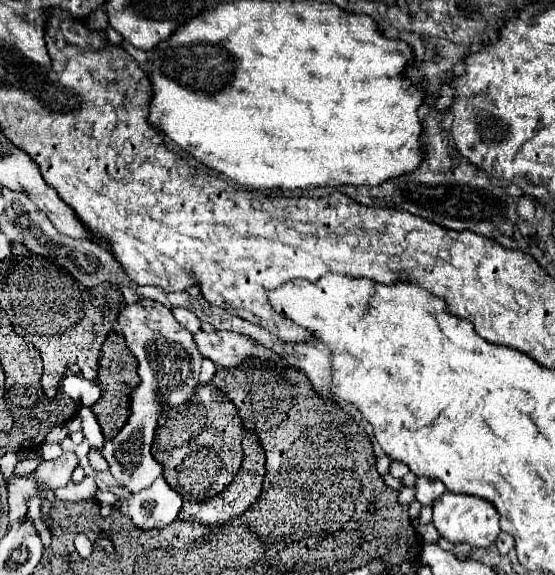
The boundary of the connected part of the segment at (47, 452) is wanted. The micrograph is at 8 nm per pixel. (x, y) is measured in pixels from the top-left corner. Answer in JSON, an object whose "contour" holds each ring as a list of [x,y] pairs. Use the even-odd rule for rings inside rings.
{"contour":[[[44,442],[42,450],[40,450],[40,458],[42,460],[56,460],[58,454],[62,454],[60,444],[56,444],[56,442]]]}

